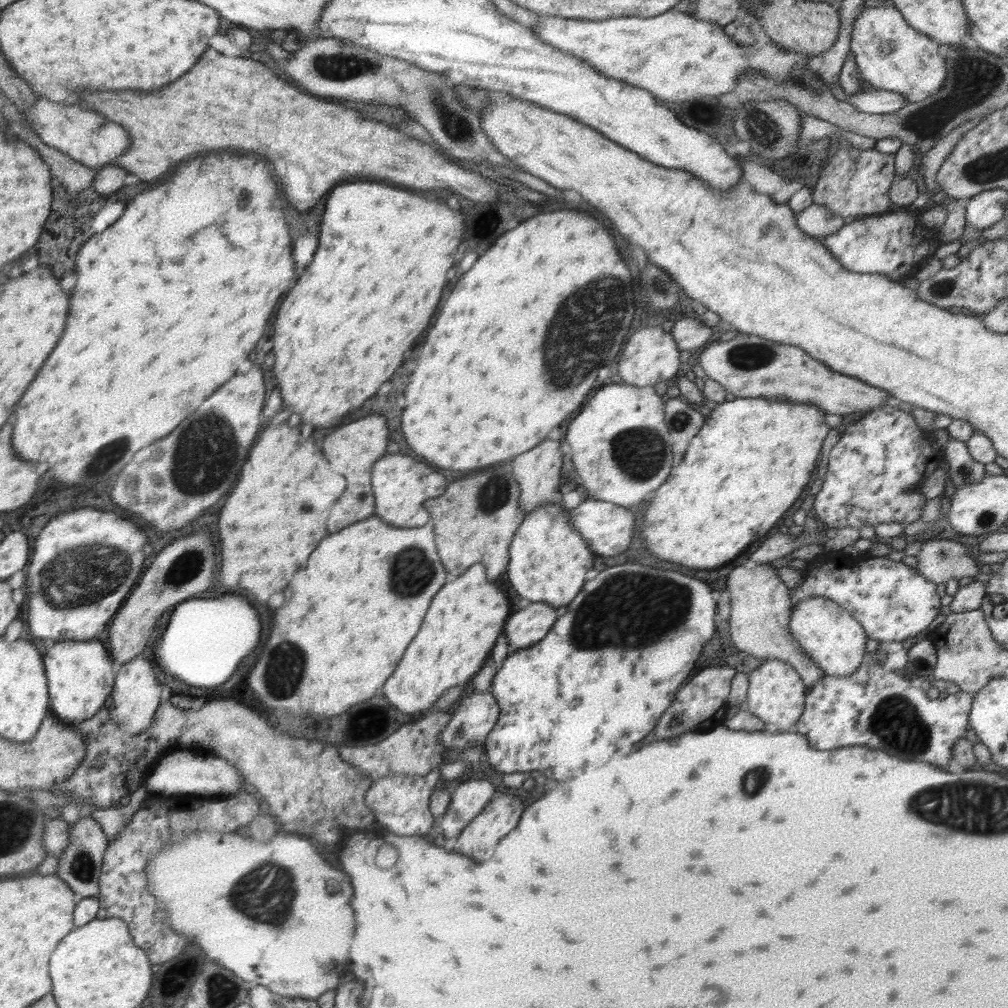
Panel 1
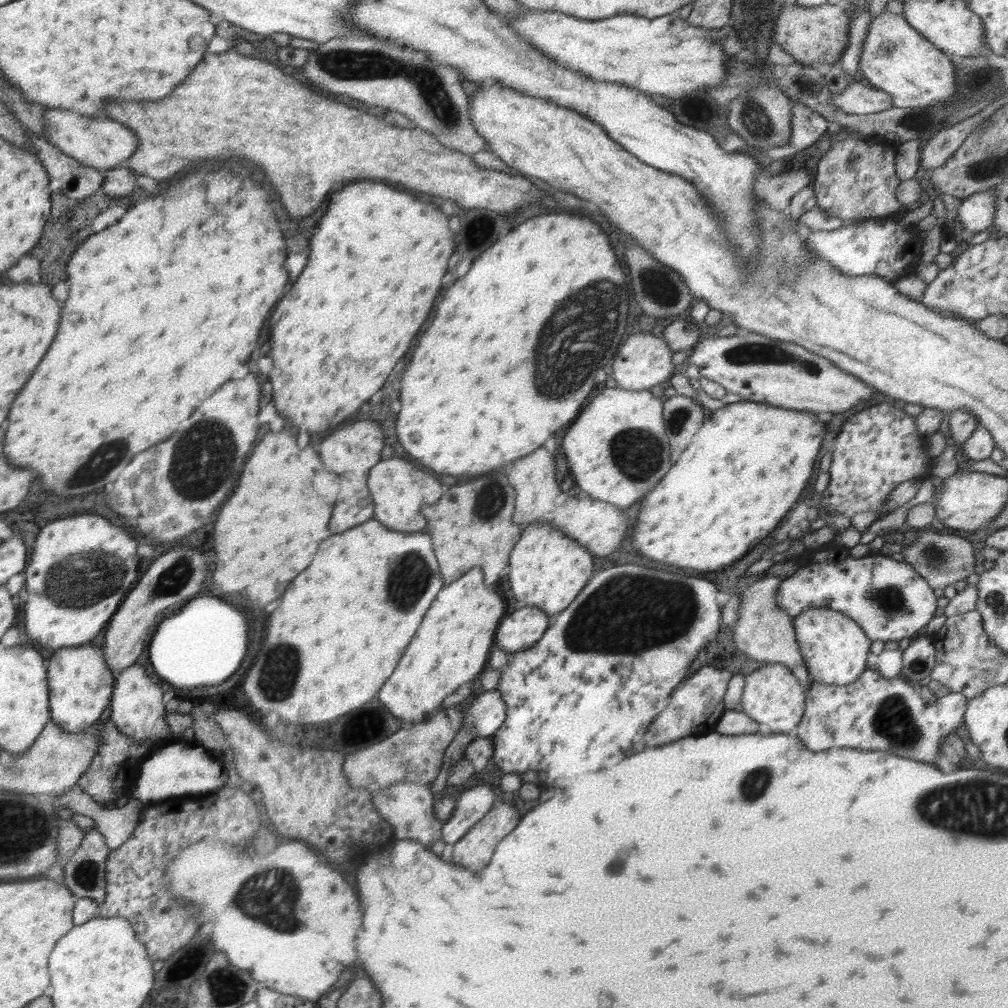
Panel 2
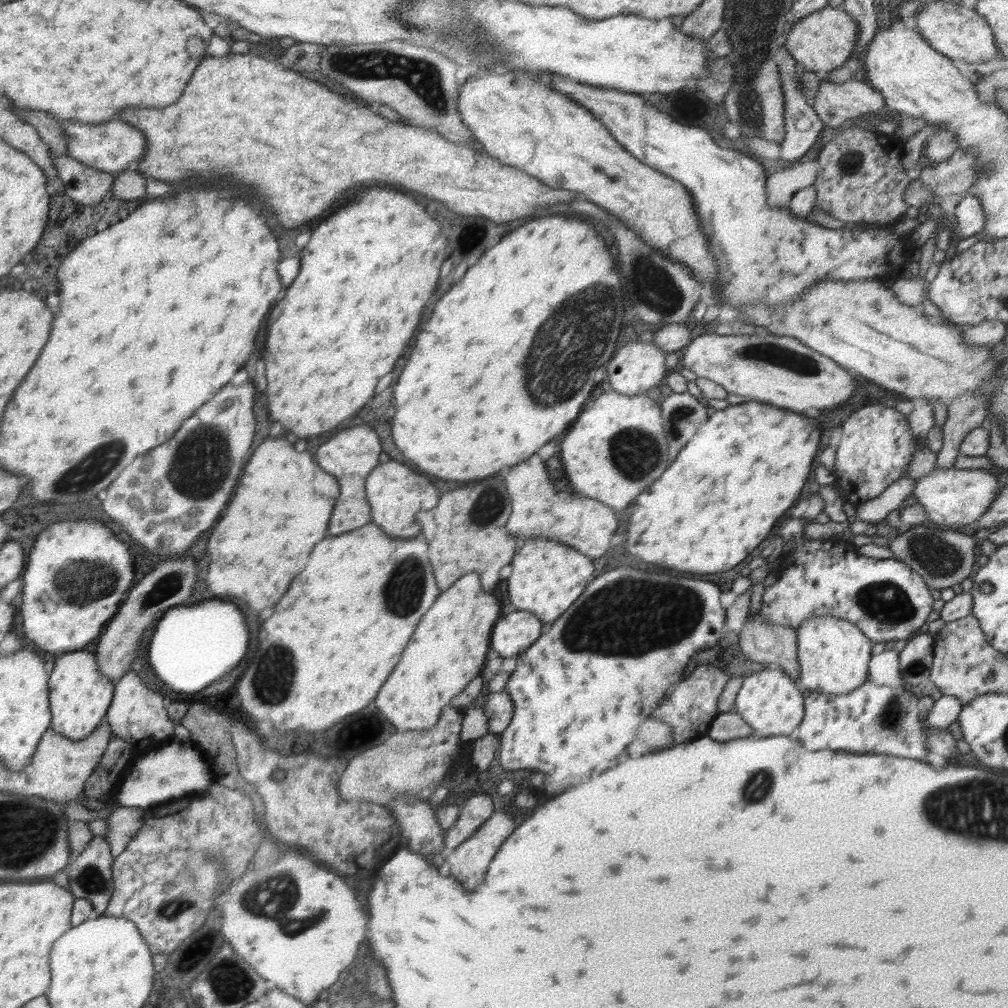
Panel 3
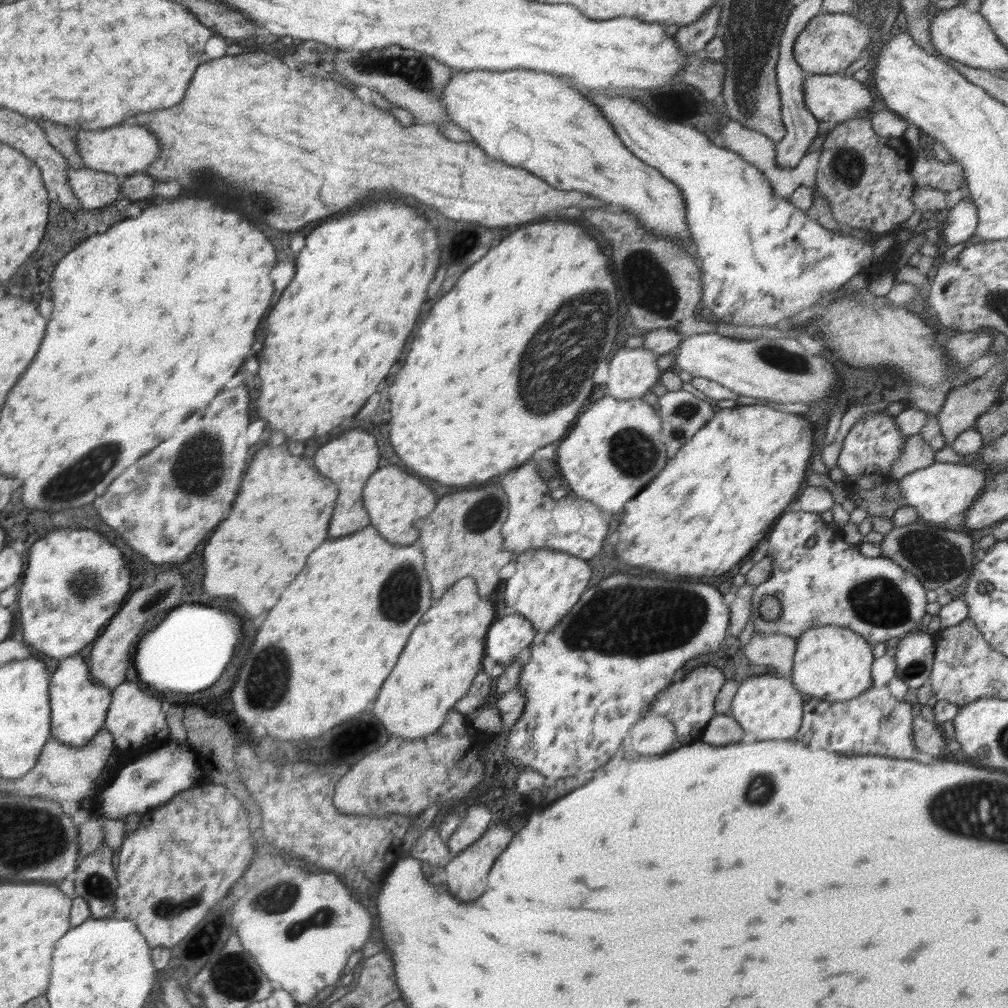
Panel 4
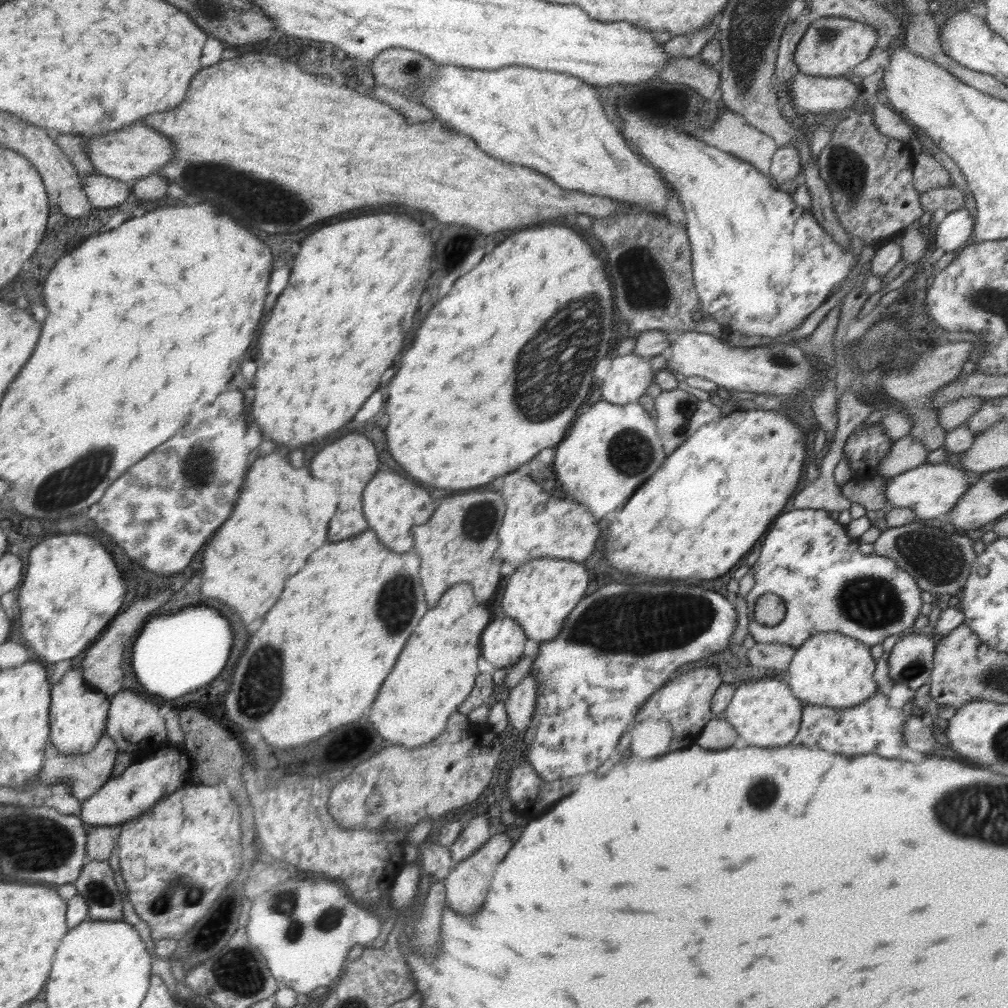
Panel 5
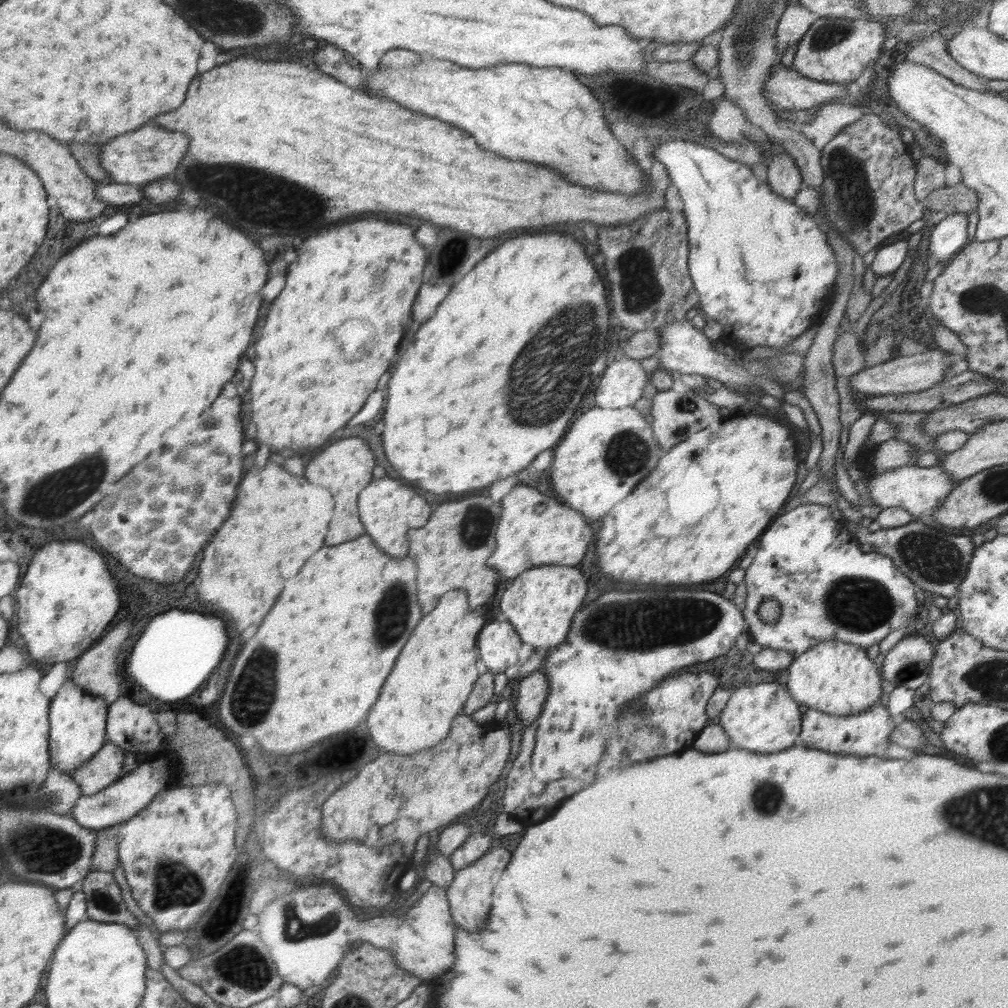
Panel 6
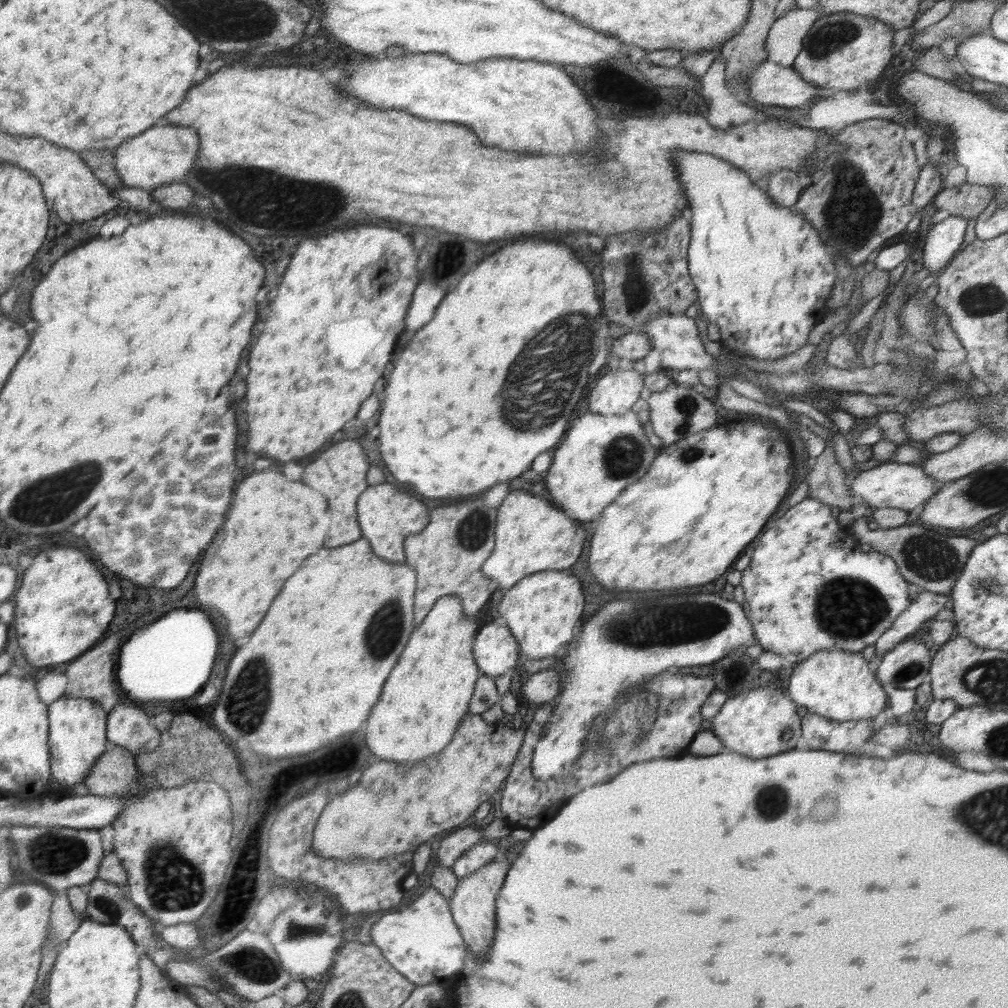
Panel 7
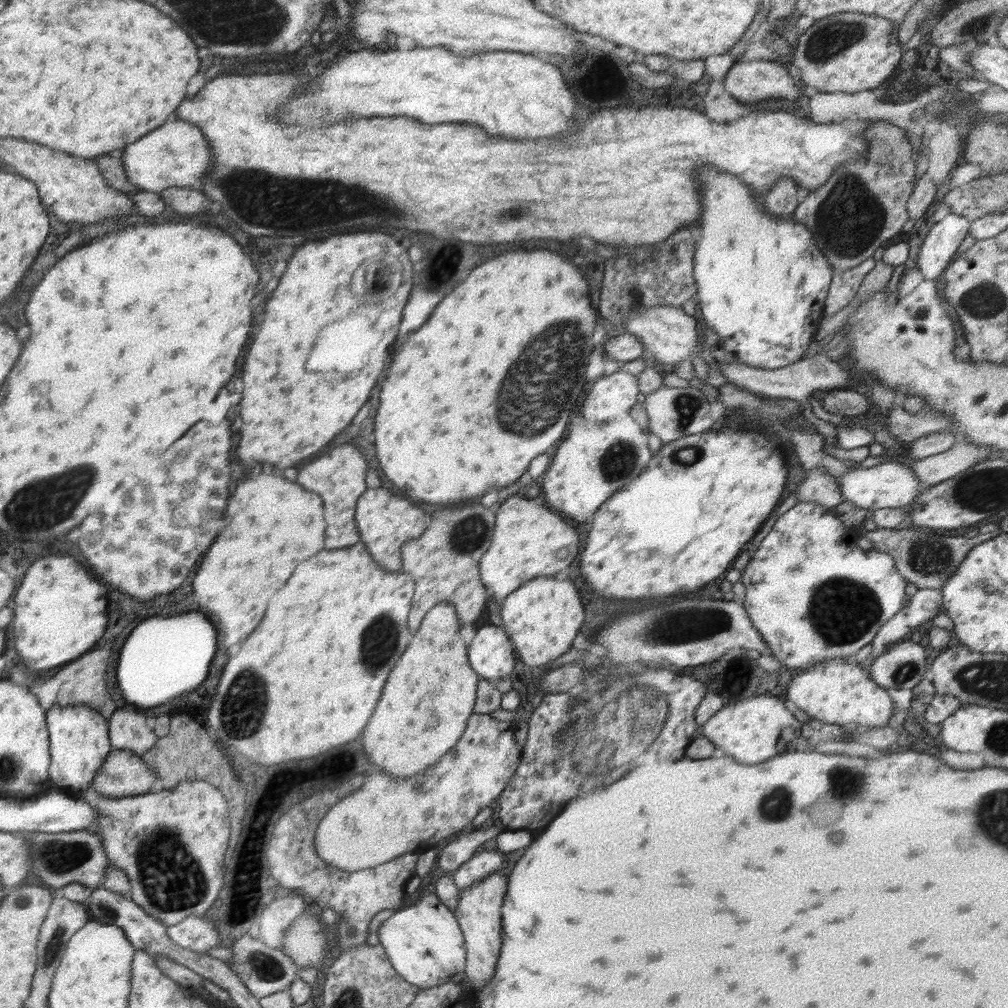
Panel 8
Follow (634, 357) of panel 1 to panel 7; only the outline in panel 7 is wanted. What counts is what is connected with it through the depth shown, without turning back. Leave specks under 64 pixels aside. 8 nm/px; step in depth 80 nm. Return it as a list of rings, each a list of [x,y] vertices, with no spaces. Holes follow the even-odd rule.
[[[609,369],[589,392],[589,411],[600,414],[626,412],[640,398],[643,377],[635,369]]]

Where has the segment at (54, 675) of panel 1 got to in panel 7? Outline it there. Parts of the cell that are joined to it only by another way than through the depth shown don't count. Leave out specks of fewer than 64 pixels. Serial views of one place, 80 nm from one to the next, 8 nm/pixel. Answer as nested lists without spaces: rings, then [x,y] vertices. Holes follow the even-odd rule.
[[[62,695],[48,705],[51,719],[52,779],[66,786],[79,785],[87,780],[93,766],[106,750],[106,711],[92,699]]]

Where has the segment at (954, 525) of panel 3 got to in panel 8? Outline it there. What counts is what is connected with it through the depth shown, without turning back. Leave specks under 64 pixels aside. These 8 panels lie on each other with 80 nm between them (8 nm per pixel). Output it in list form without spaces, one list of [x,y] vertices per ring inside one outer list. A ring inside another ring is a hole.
[[[887,461],[871,468],[856,468],[842,476],[839,480],[843,497],[863,509],[880,510],[881,508],[900,508],[905,510],[912,504],[924,487],[914,474],[908,462]]]

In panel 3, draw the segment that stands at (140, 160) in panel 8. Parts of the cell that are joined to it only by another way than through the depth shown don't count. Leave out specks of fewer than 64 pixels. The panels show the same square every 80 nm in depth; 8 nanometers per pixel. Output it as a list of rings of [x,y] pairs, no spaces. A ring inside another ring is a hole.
[[[112,118],[105,123],[83,123],[80,121],[58,121],[65,132],[67,153],[82,164],[97,168],[102,172],[120,173],[134,167],[146,156],[148,142],[146,135],[138,127]]]

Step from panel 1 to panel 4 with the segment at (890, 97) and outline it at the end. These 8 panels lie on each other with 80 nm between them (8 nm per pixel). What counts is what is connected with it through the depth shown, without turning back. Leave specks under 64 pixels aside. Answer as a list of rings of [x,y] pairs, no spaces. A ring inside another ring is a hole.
[[[838,72],[831,75],[807,74],[802,86],[802,94],[807,109],[819,120],[824,122],[844,122],[853,118],[860,110],[874,107],[874,96],[866,90],[864,83]]]

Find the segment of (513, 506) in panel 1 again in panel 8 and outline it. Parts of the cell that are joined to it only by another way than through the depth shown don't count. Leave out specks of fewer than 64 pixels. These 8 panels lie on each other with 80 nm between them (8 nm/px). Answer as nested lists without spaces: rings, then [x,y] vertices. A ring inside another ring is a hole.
[[[475,504],[454,510],[440,510],[429,520],[426,530],[415,539],[403,542],[401,548],[404,573],[410,573],[415,582],[415,593],[411,600],[408,628],[412,634],[419,629],[424,615],[439,602],[455,606],[461,625],[478,619],[487,602],[486,590],[479,576],[480,559],[490,548],[494,530],[494,512]]]

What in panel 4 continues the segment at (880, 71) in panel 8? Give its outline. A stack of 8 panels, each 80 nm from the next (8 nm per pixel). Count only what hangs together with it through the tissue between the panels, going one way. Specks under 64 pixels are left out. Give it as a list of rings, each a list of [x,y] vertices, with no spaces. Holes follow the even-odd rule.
[[[818,13],[796,37],[792,52],[796,62],[806,74],[831,75],[844,72],[860,58],[869,43],[868,25],[856,16],[848,13]]]

